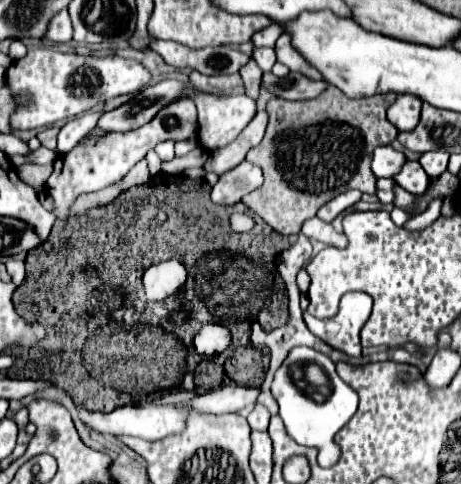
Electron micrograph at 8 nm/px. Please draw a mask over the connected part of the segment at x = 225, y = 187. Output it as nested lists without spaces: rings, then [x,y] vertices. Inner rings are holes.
[[[245,160],[233,170],[219,176],[219,182],[211,190],[211,200],[213,204],[219,206],[233,206],[241,202],[245,194],[259,188],[261,184],[263,184],[263,174],[259,166]]]

